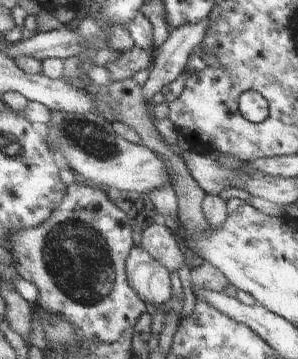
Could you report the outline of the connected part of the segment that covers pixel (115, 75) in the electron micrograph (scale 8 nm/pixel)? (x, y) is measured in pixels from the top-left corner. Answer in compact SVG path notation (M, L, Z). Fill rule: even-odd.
M134 46L130 49L117 50L116 59L104 65L112 81L122 81L132 78L140 70L151 68L153 60L153 52Z

